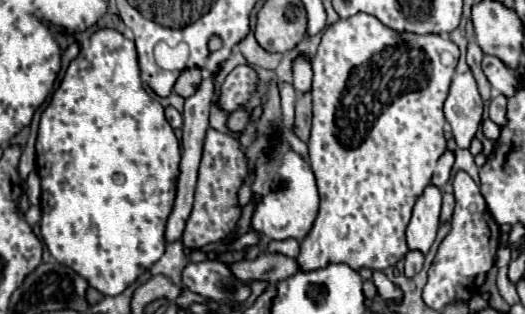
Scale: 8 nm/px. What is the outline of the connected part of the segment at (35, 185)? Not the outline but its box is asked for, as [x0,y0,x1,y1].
[27,171,41,205]

